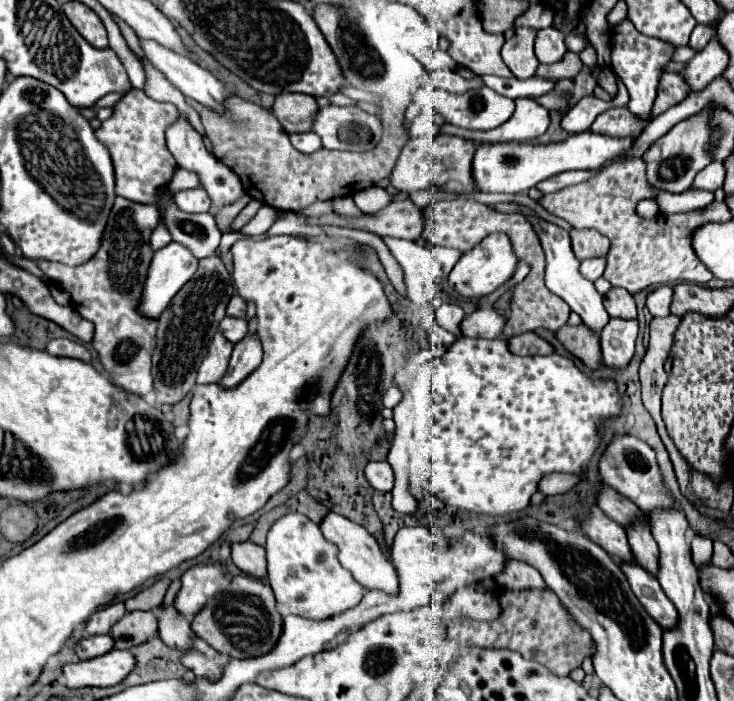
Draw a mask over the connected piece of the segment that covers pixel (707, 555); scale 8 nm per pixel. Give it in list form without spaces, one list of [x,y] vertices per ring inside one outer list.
[[[694,537],[692,541],[692,559],[694,565],[700,569],[712,563],[712,541],[706,537]]]

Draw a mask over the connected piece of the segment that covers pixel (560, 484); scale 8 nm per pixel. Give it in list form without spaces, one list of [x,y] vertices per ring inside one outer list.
[[[550,473],[540,481],[540,491],[544,495],[562,495],[572,491],[578,485],[576,475],[566,475],[566,473]]]

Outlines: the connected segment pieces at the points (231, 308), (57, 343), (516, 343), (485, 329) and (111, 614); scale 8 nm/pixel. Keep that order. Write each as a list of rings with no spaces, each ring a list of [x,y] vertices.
[[[234,295],[234,297],[230,299],[230,303],[228,303],[226,313],[228,313],[230,317],[246,317],[246,301],[240,299],[240,295]]]
[[[54,339],[54,341],[48,343],[46,351],[54,357],[72,357],[72,359],[80,359],[80,361],[92,359],[90,351],[84,345],[72,341],[72,339]]]
[[[524,333],[524,335],[510,337],[508,347],[516,355],[550,355],[550,353],[554,353],[554,347],[546,339],[538,337],[536,333]]]
[[[482,307],[474,313],[466,315],[460,323],[464,337],[484,337],[484,339],[496,339],[502,333],[506,319],[494,309],[494,307]]]
[[[112,603],[104,609],[98,609],[86,623],[86,631],[88,635],[106,635],[112,631],[112,627],[120,621],[120,617],[124,617],[124,603]]]

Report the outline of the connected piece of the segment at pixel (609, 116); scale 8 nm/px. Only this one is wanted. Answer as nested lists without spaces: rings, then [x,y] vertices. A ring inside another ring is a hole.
[[[620,107],[598,115],[590,129],[600,135],[614,135],[616,139],[624,139],[624,135],[638,137],[646,129],[646,123],[640,123],[640,119],[636,119],[636,115],[632,115],[626,107]]]

